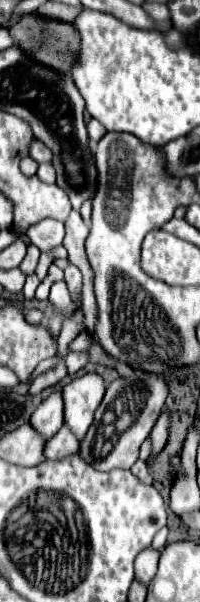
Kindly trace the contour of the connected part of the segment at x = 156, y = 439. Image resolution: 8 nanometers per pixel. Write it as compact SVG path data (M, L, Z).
M163 411L161 417L157 419L153 431L151 431L151 439L153 439L153 453L159 453L169 437L169 425L171 425L171 415L169 411Z

